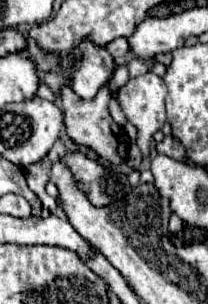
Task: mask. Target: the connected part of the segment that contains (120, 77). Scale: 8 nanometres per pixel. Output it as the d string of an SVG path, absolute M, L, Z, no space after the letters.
M120 66L120 68L116 68L116 72L114 72L114 76L112 76L112 80L110 80L110 94L112 96L116 96L116 92L120 90L120 86L124 86L126 82L128 82L128 70L126 70L126 66Z

